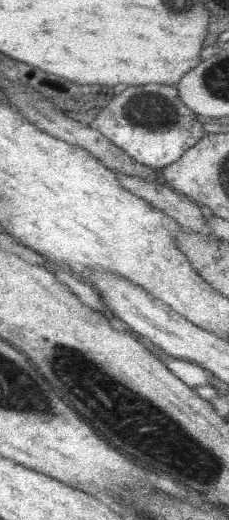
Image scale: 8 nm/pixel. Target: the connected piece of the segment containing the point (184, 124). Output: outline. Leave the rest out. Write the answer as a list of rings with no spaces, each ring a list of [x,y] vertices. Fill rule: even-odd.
[[[175,85],[127,86],[98,114],[100,116],[94,120],[96,124],[93,127],[102,136],[121,148],[134,162],[157,171],[176,162],[185,150],[206,134],[196,121],[194,112],[179,99]]]

